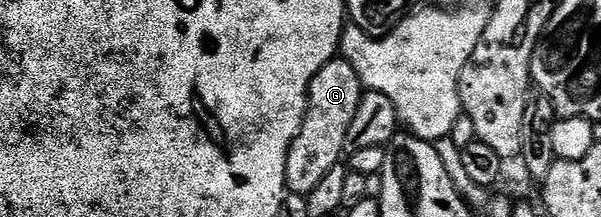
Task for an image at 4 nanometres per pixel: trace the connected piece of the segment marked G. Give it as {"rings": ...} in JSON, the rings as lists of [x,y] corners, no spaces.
{"rings":[[[335,58],[315,74],[309,87],[309,109],[305,112],[305,121],[287,154],[285,187],[292,195],[308,196],[319,182],[323,182],[327,170],[342,163],[346,155],[347,130],[351,130],[362,95],[361,80],[346,60]]]}

